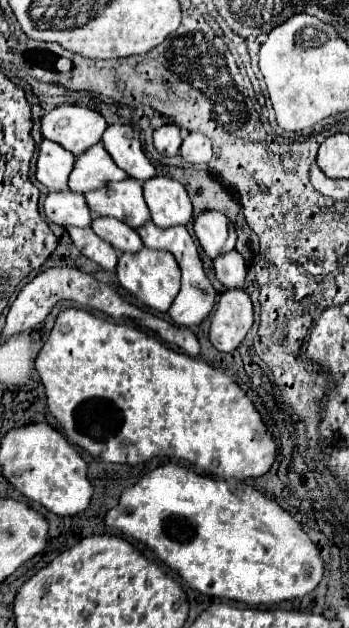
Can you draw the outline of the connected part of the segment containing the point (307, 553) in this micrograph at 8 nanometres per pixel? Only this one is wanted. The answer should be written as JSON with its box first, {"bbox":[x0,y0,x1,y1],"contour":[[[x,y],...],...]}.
{"bbox":[105,463,323,605],"contour":[[[175,463],[161,465],[125,489],[121,501],[105,517],[105,525],[119,529],[123,535],[149,545],[157,557],[177,571],[193,589],[211,595],[241,601],[247,605],[277,605],[309,595],[323,579],[323,559],[305,535],[299,523],[273,499],[255,487],[233,481],[213,479]]]}

